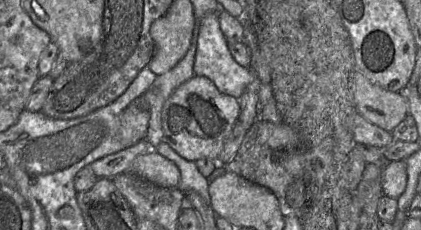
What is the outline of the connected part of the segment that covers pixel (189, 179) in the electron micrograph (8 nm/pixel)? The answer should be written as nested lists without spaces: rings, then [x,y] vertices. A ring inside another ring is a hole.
[[[162,141],[156,151],[174,162],[180,170],[180,183],[178,188],[185,194],[188,192],[198,193],[208,204],[210,204],[209,181],[204,177],[193,161],[188,161],[177,154],[168,143]]]

